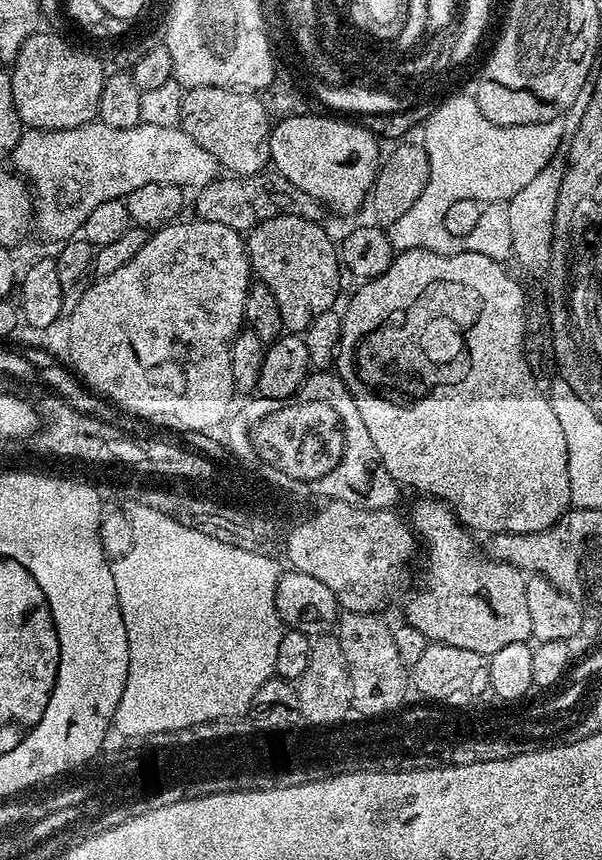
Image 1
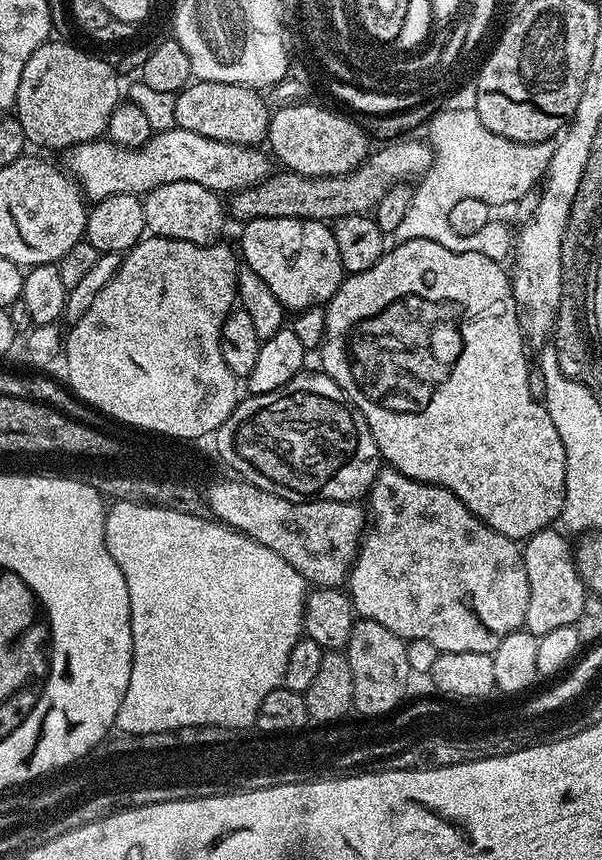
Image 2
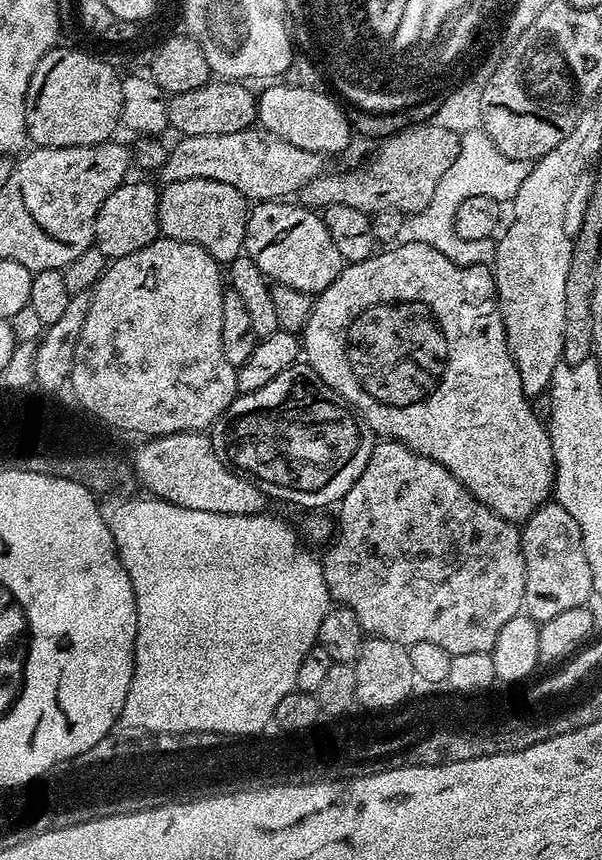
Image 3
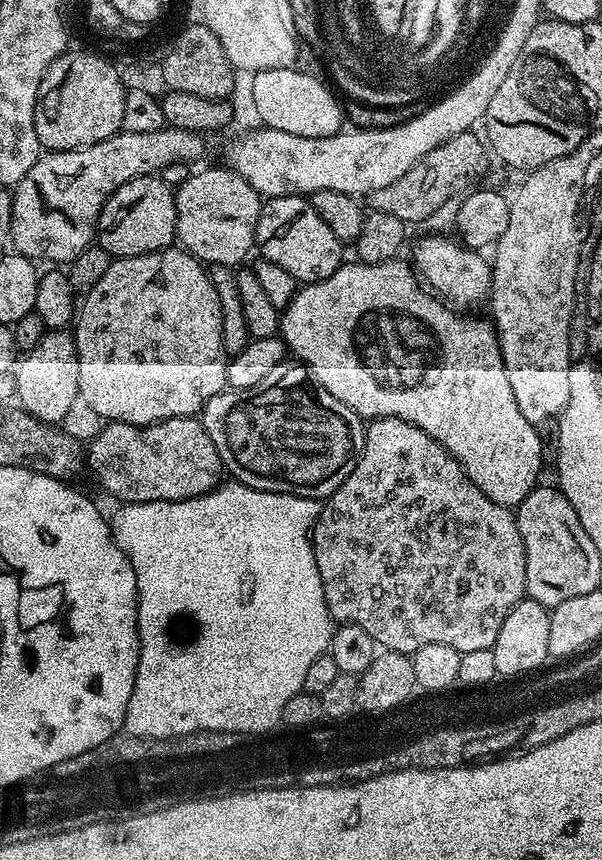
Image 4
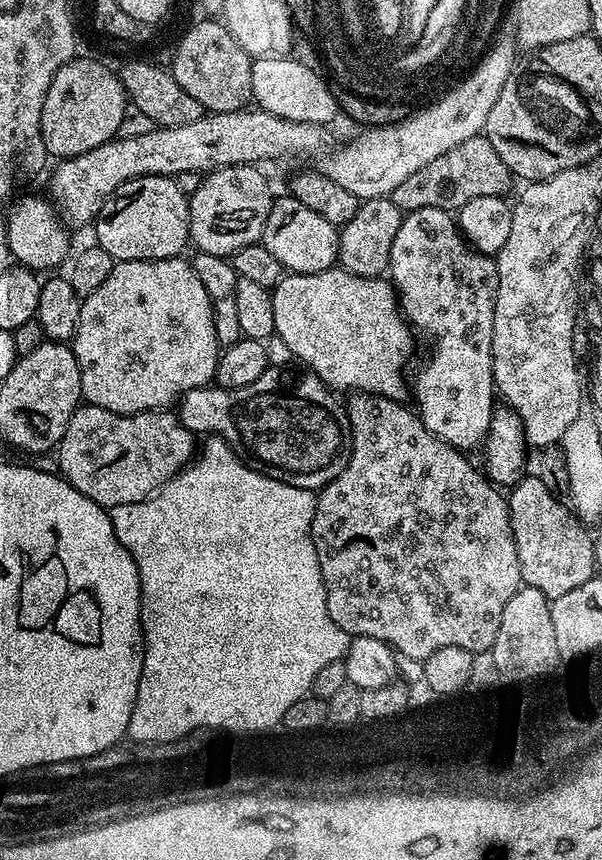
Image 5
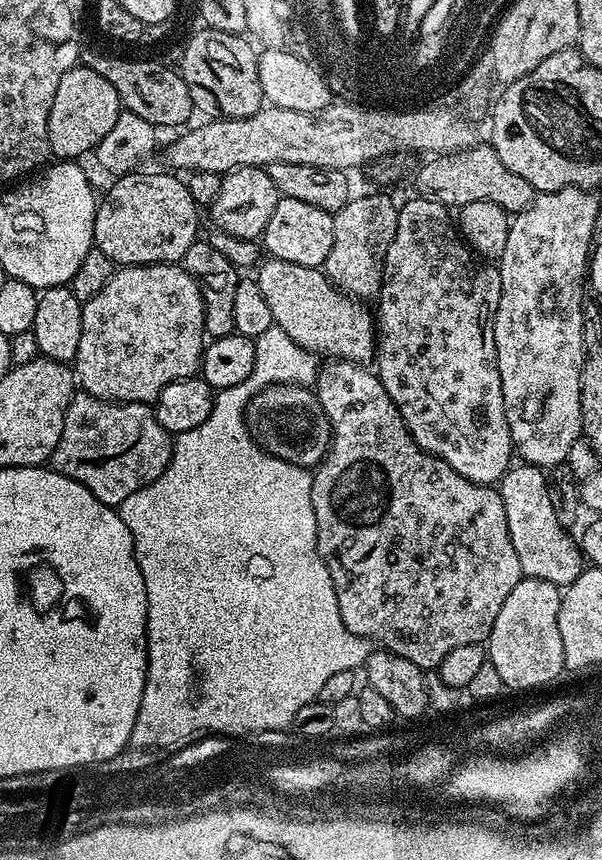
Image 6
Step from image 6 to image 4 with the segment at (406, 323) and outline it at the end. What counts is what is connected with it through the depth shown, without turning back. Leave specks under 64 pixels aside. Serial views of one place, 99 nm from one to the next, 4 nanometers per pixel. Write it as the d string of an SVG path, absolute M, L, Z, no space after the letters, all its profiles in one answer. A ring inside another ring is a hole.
M428 234L412 248L410 263L421 281L439 299L447 302L457 310L472 310L480 299L492 291L492 266L487 259L483 260L479 251L465 248L455 239L447 240L444 234Z

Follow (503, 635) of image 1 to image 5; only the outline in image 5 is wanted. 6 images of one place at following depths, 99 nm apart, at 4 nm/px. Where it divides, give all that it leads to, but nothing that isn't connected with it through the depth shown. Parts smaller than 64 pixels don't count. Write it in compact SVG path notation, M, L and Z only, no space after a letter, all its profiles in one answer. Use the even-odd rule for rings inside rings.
M353 391L349 396L352 397L346 400L346 411L352 427L352 451L348 454L348 464L342 474L338 474L325 488L319 489L312 519L312 541L318 554L318 566L322 570L326 610L330 610L330 618L334 618L334 622L349 637L378 638L410 662L430 658L430 654L434 654L434 650L442 650L442 646L462 646L470 653L492 651L494 638L498 638L498 622L502 622L502 610L506 610L506 602L510 602L510 598L514 598L514 594L522 587L518 550L514 546L505 493L477 465L476 469L464 457L467 455L461 449L430 434L419 415L409 405L407 408L407 403L369 392Z

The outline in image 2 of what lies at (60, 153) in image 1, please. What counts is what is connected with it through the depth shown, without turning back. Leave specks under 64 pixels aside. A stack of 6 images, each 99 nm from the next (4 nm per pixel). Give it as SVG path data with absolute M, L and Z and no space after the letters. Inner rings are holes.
M174 127L169 132L153 134L141 148L123 148L107 138L78 144L67 153L66 168L93 201L127 192L143 194L158 186L166 186L166 182L198 182L198 186L206 186L214 193L231 194L260 184L273 174L269 153L260 151L264 150L202 138L202 134Z

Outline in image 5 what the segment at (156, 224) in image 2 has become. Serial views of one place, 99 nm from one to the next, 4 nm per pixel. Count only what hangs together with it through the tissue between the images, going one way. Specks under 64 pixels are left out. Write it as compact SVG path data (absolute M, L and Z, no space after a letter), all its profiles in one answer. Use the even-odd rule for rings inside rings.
M250 164L217 168L201 179L198 190L191 192L188 197L188 234L191 243L197 244L195 247L199 251L230 258L246 246L261 243L266 218L270 218L274 193L260 170Z

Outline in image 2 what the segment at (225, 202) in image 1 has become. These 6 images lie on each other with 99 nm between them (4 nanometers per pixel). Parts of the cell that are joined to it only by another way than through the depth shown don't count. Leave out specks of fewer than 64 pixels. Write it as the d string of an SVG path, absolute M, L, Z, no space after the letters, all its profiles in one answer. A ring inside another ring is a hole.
M401 138L385 143L367 156L354 170L337 176L303 176L287 170L275 171L260 184L231 193L226 208L239 222L258 218L302 218L334 222L343 216L371 213L386 194L386 190L398 184L419 181L432 165L431 143L416 138Z

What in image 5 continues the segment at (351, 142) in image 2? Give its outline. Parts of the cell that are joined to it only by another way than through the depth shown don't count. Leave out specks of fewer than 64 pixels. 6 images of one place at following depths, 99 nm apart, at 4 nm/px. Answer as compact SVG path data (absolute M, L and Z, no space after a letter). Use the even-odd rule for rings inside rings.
M262 56L252 61L252 97L259 107L265 112L274 114L278 118L286 118L290 122L310 122L327 126L335 116L338 116L336 106L336 93L326 81L320 77L321 73L309 67L302 66L299 62L294 62L288 56Z

